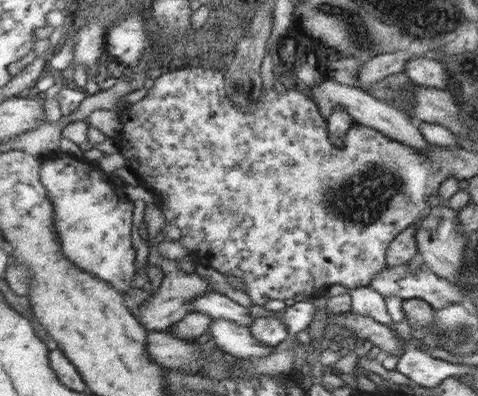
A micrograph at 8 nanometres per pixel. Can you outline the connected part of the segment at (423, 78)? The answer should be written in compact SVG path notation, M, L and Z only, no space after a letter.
M412 56L404 64L403 74L417 85L437 89L450 86L449 72L445 65L430 57Z

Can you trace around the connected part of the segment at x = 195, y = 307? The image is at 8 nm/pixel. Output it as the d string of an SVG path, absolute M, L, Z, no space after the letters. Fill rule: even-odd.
M215 291L193 299L193 303L191 303L192 312L203 312L203 314L209 314L214 319L226 318L250 328L255 321L249 314L249 308L245 308L245 306L237 304L235 300L231 300L229 296Z

